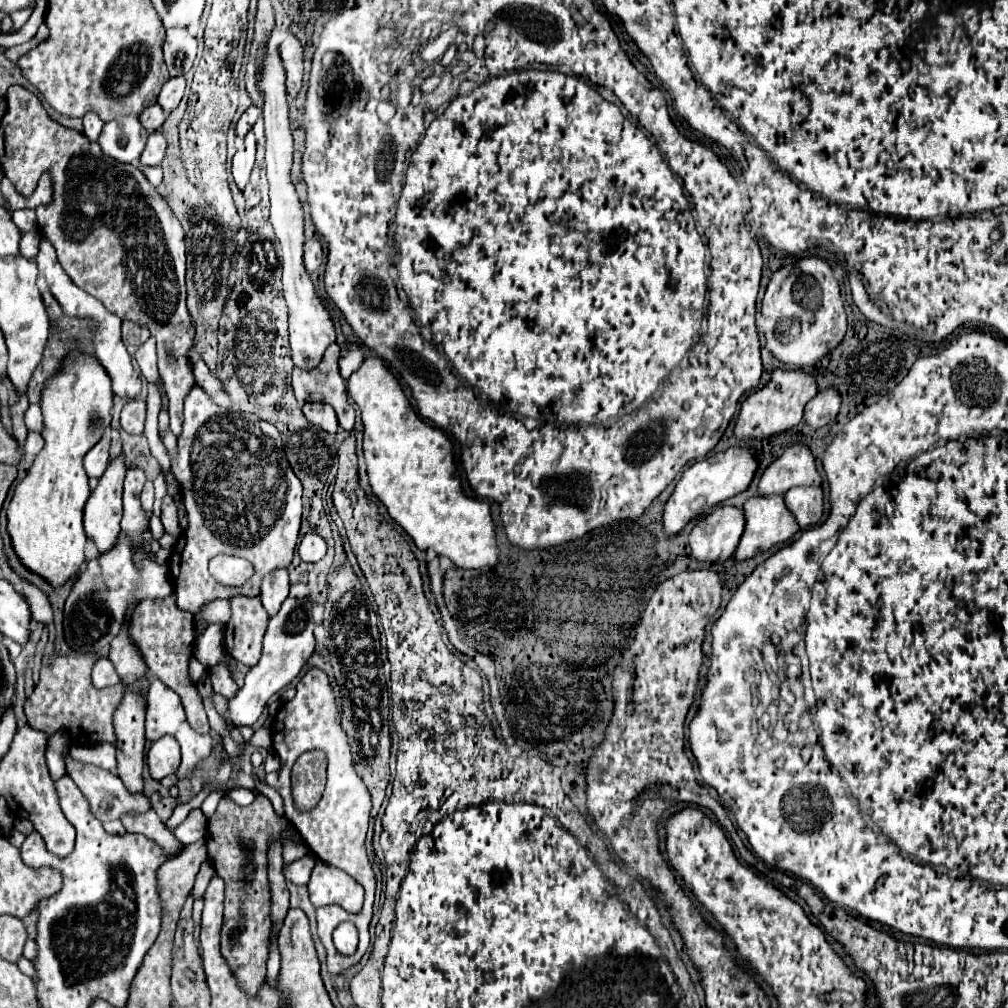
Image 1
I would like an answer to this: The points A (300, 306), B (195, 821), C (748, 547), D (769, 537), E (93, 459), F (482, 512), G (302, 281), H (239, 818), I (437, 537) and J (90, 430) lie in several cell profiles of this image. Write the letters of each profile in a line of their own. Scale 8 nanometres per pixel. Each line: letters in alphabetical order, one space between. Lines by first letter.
A G
B
C D
E
F I
H
J

